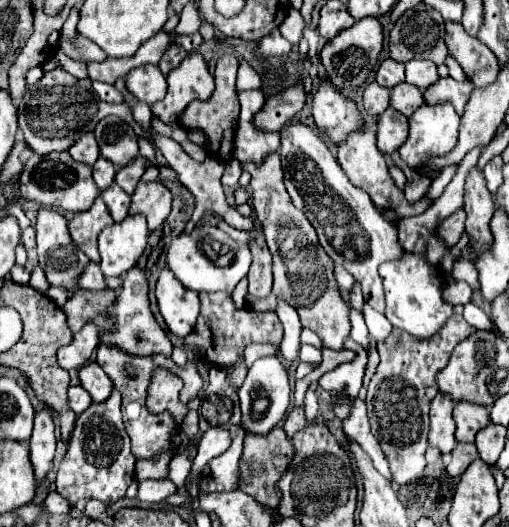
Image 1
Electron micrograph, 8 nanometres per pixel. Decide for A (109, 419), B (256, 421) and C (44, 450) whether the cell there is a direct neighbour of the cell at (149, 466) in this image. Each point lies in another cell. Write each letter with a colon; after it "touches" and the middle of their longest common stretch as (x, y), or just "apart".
A: touches (134, 468)
B: apart
C: apart

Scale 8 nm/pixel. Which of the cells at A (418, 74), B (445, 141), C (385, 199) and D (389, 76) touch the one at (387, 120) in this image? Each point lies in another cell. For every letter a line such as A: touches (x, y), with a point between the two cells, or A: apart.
A: apart
B: touches (407, 136)
C: touches (379, 149)
D: apart

